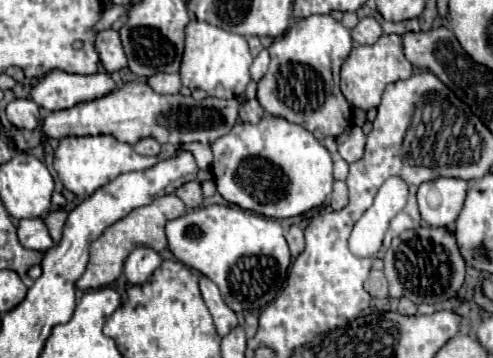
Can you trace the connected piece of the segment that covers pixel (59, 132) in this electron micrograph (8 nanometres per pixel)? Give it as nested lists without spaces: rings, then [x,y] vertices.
[[[146,81],[126,83],[106,97],[94,99],[90,103],[74,105],[72,109],[52,111],[42,121],[42,131],[50,139],[62,139],[68,135],[112,135],[118,141],[134,145],[144,137],[154,137],[160,143],[190,143],[198,141],[202,145],[212,145],[218,137],[226,135],[238,121],[238,101],[236,99],[216,99],[206,97],[196,101],[184,95],[158,95],[148,89]]]

